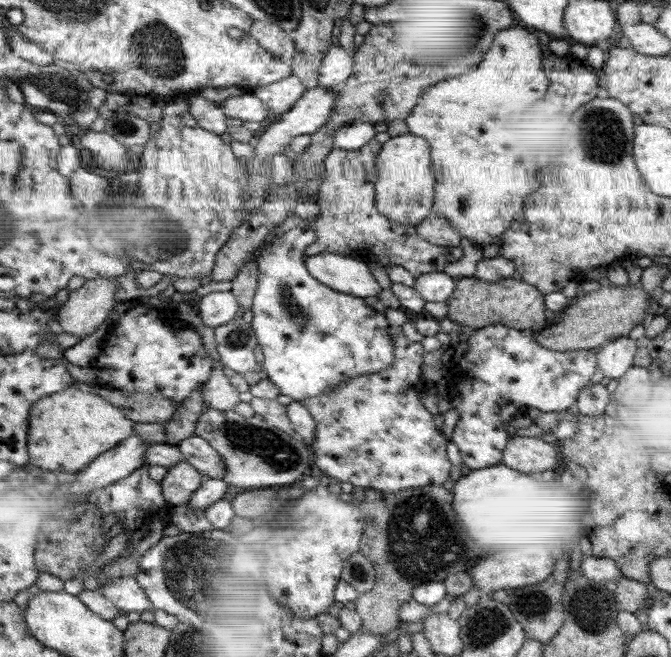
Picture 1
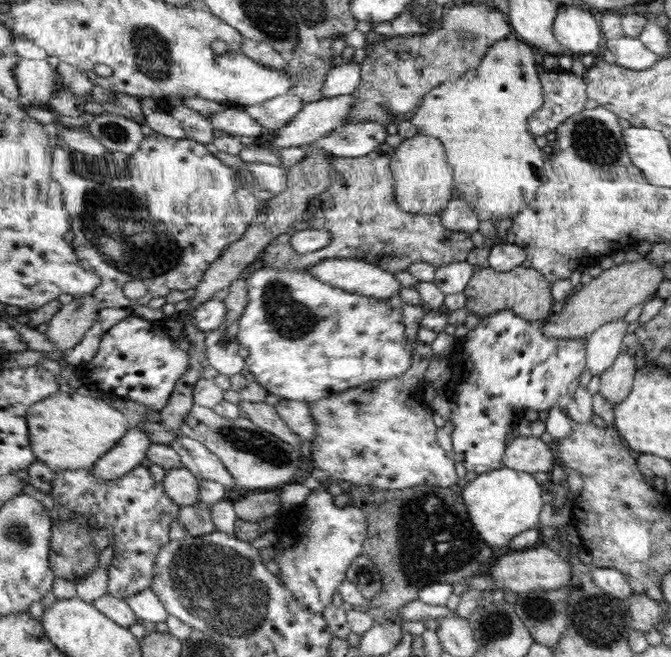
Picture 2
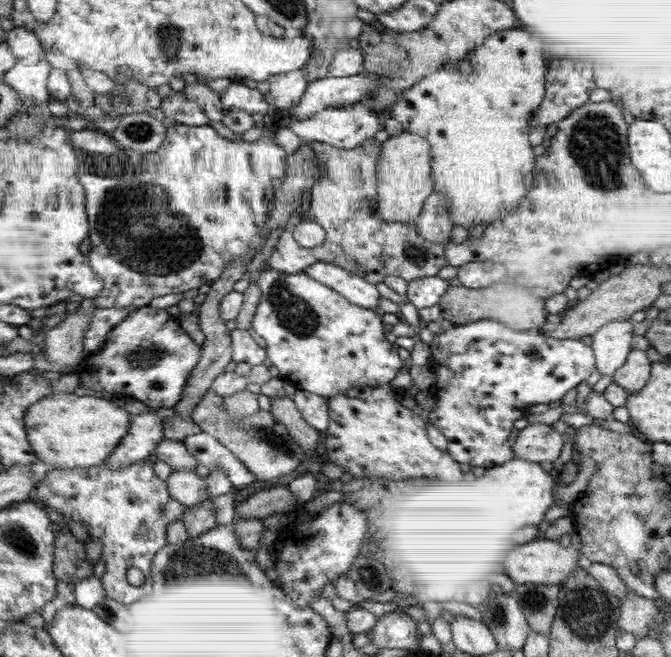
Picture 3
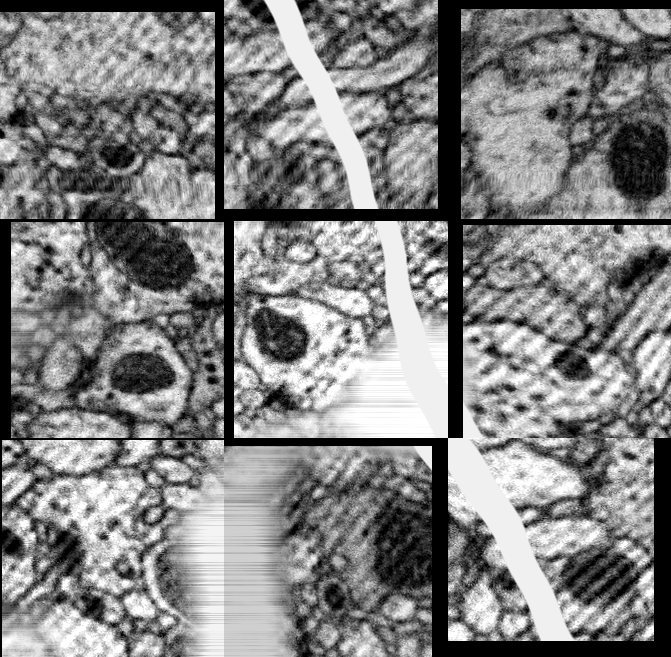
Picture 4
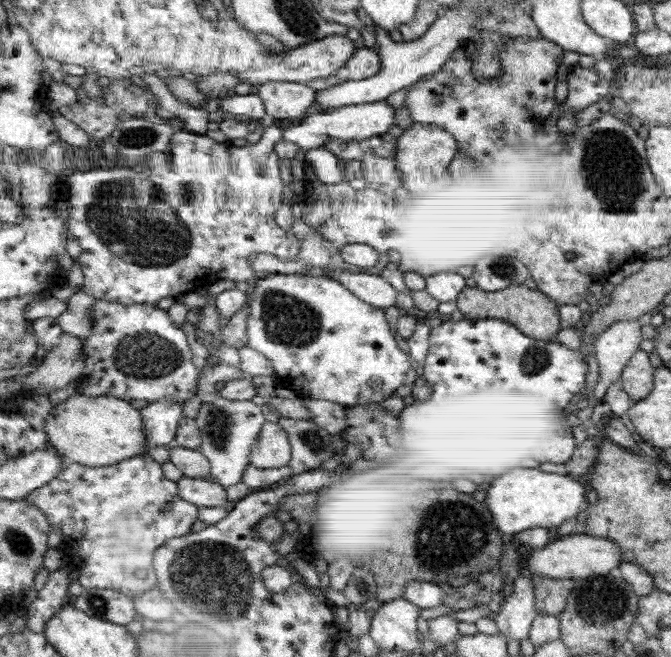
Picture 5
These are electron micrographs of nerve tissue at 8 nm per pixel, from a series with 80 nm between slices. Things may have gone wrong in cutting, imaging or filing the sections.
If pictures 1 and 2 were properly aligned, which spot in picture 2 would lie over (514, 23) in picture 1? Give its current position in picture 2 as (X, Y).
(507, 34)

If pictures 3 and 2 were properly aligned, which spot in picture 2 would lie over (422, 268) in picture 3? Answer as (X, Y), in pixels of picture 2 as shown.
(455, 252)

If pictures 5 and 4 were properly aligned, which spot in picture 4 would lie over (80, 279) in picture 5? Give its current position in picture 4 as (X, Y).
(86, 293)

